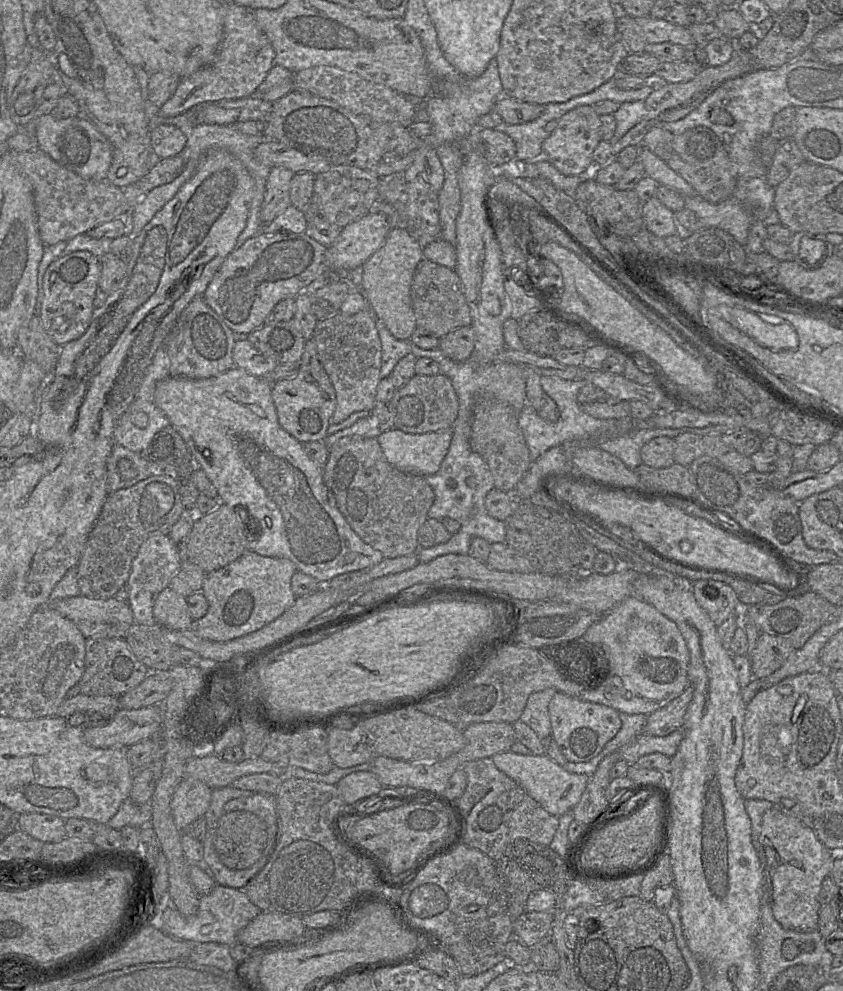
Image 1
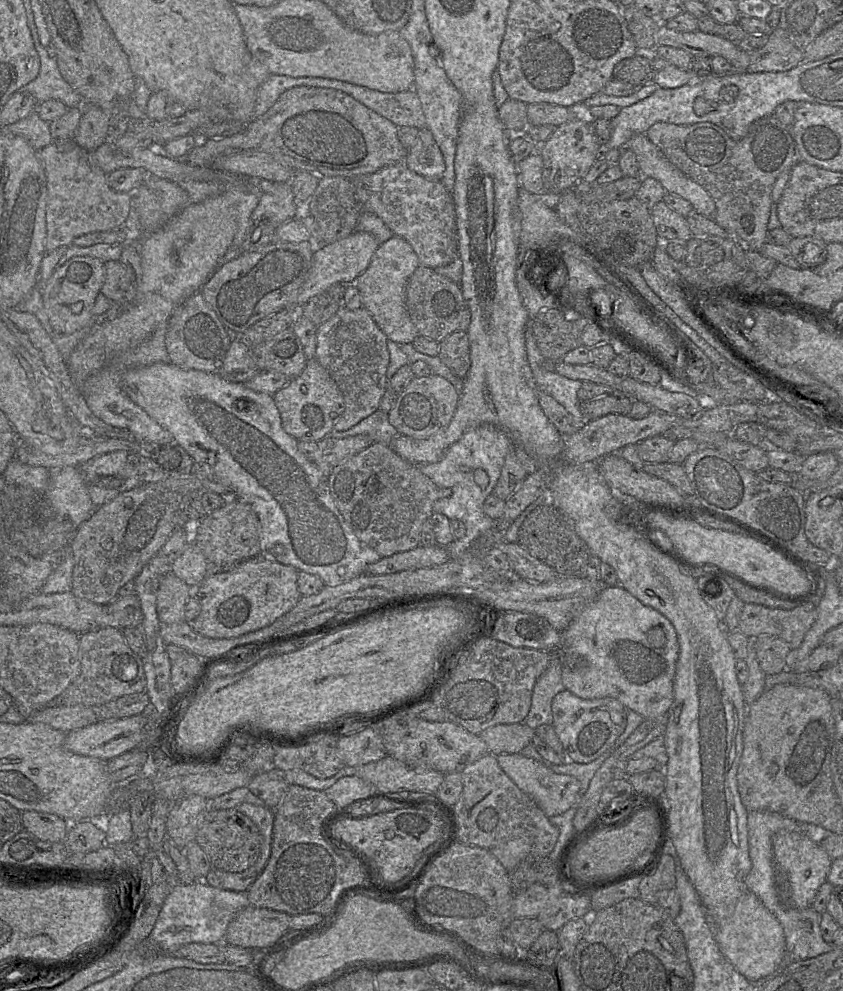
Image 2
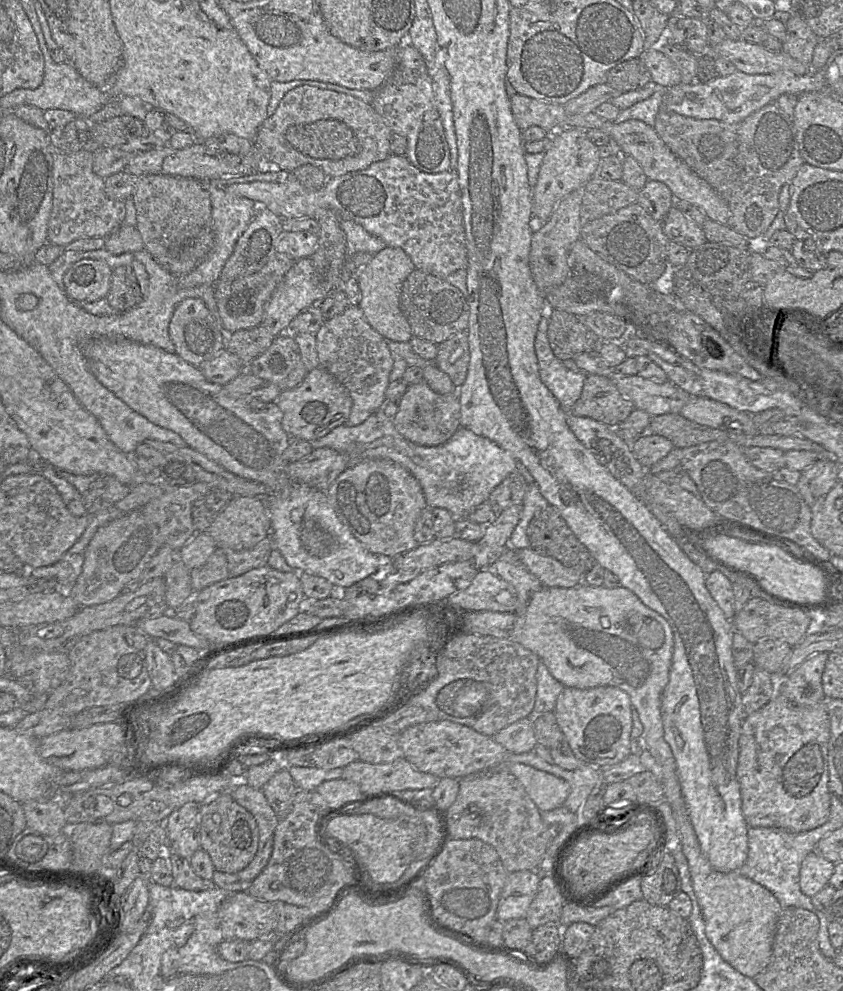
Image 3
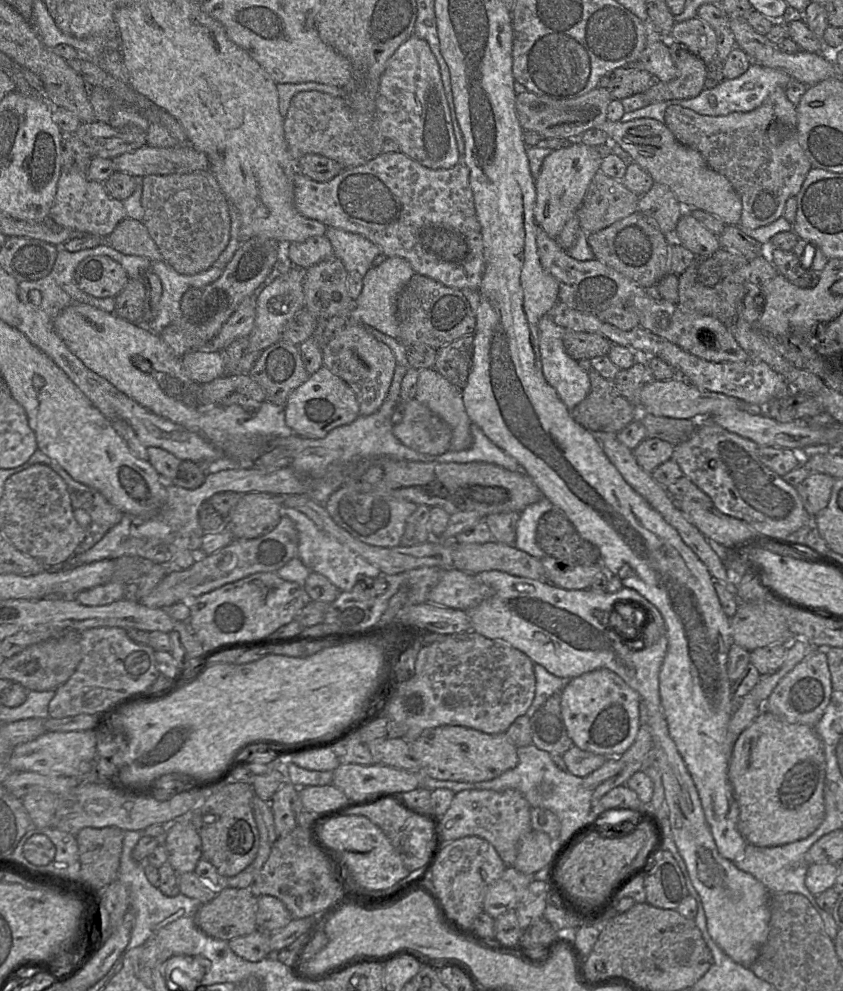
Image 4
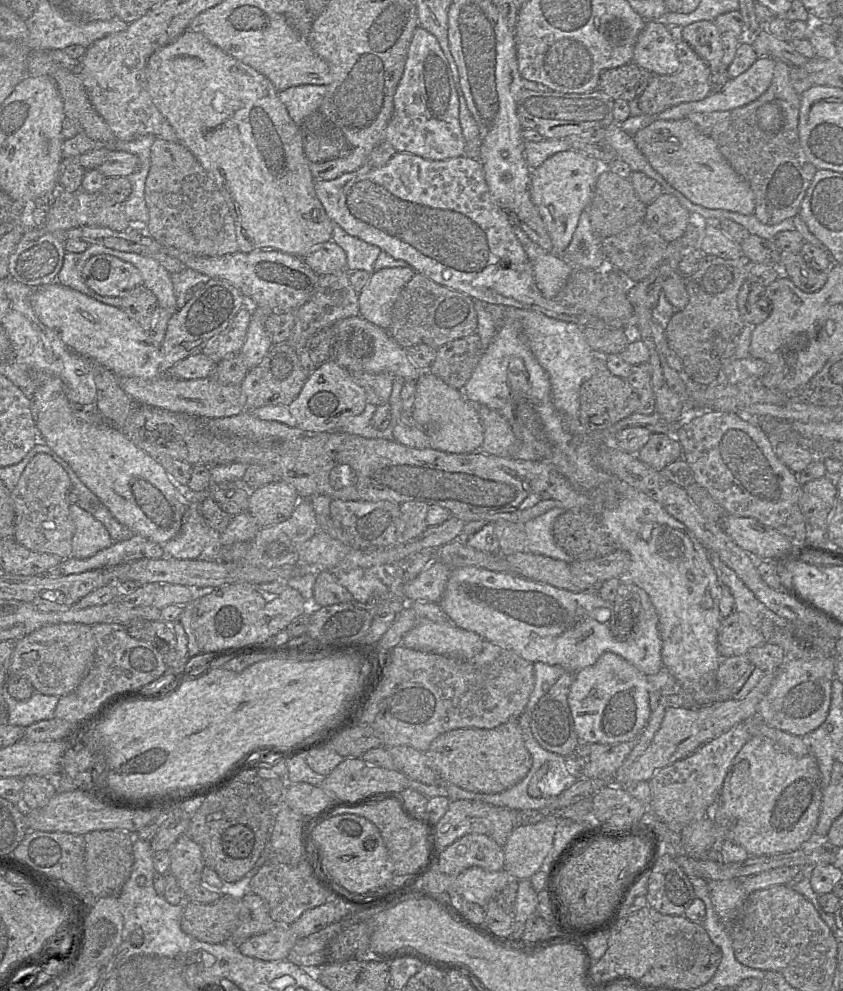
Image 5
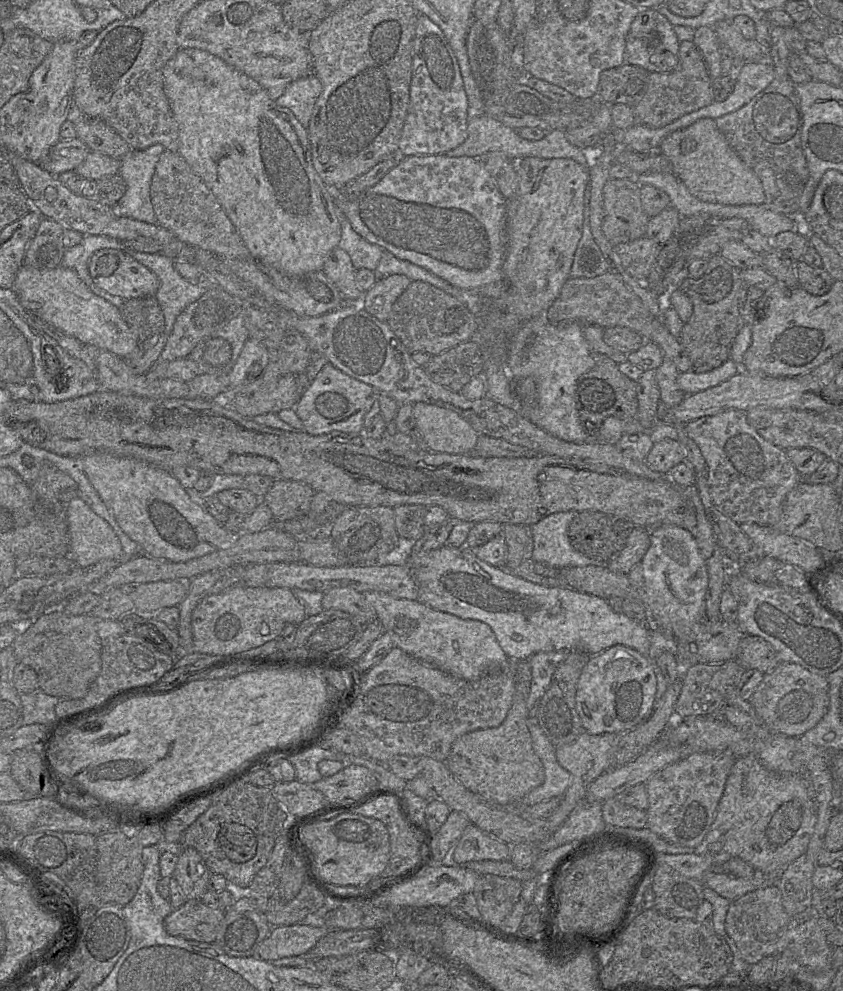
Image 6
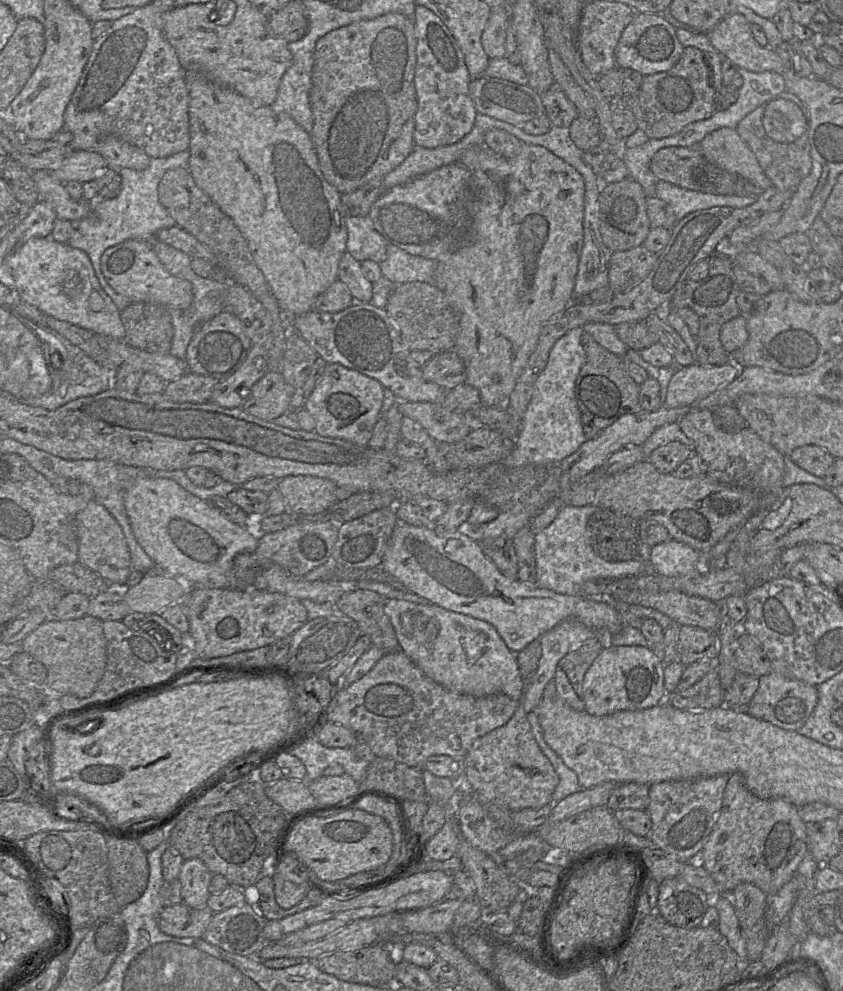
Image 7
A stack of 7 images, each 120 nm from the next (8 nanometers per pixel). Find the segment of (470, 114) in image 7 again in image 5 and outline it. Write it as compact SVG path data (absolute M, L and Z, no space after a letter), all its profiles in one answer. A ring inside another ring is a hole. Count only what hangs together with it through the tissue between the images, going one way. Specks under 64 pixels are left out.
M419 25L408 48L393 104L393 115L386 128L385 141L396 152L437 161L463 156L466 140L461 131L459 99L448 61L437 38Z

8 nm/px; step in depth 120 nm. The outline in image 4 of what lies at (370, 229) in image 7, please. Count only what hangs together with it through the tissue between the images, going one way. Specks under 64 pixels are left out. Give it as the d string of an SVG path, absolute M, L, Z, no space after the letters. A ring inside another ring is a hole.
M327 227L324 236L331 243L334 256L340 259L348 273L358 272L364 276L372 267L373 260L382 254L377 245L359 234Z

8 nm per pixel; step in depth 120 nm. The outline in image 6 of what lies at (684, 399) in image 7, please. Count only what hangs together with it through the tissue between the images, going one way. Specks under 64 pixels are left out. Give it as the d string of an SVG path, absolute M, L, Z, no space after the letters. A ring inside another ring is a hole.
M729 358L721 366L708 372L696 373L690 370L679 373L677 384L686 395L695 394L725 382L739 371L740 365Z

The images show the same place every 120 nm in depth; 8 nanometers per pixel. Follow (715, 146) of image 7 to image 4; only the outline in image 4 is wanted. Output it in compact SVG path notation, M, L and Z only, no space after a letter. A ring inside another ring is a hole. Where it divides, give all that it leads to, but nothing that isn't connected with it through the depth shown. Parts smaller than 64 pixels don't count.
M652 118L627 122L606 120L597 128L626 151L655 183L668 186L686 210L703 210L718 217L726 225L739 224L742 203L729 180L712 170L700 152L681 144L663 122Z

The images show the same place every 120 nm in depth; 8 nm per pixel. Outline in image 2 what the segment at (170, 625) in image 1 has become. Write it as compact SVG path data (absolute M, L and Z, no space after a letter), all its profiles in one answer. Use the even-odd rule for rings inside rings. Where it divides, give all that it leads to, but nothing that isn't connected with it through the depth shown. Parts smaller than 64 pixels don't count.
M172 571L167 573L160 581L157 593L157 616L162 625L184 622L184 612L187 601L192 596L197 597L196 587L190 587Z

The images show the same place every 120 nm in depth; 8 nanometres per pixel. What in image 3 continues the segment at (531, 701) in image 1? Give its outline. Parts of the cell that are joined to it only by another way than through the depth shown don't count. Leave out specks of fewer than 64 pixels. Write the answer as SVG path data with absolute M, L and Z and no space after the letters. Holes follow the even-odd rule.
M542 662L536 672L537 691L534 707L528 715L528 719L534 722L545 712L554 711L558 695L563 691L564 685L555 679Z

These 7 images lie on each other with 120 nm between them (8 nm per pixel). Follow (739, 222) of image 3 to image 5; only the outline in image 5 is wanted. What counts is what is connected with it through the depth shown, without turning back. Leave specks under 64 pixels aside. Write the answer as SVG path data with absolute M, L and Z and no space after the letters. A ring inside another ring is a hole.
M776 60L769 88L745 106L728 111L692 112L687 116L700 132L716 142L732 168L749 183L755 196L753 214L767 225L799 214L817 171L800 144L800 95L791 85L790 68L784 60Z

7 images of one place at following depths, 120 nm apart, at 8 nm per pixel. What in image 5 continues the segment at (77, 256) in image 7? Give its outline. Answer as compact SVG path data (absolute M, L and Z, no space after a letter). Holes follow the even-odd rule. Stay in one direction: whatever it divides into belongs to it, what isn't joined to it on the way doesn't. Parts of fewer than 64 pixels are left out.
M57 282L37 288L32 295L31 305L39 321L56 333L65 345L77 354L100 363L118 378L136 377L153 380L161 375L168 374L161 372L159 347L155 347L149 341L146 331L122 309L98 302Z

